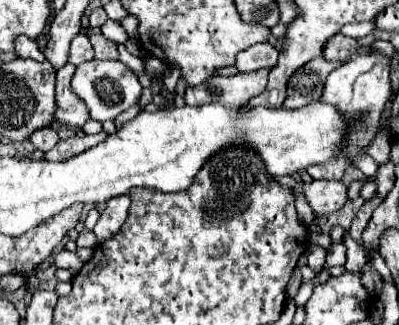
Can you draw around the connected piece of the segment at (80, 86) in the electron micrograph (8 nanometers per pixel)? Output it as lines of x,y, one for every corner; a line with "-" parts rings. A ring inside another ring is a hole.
90,60
76,68
76,74
72,78
72,92
86,104
92,120
106,122
106,120
114,120
118,114
122,114
132,104
136,104
140,100
142,86
136,74
130,68
126,68
122,62

